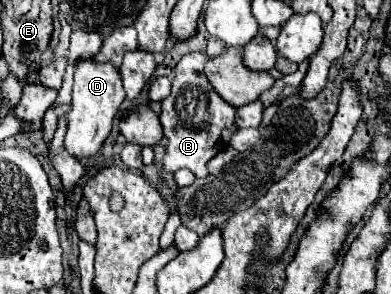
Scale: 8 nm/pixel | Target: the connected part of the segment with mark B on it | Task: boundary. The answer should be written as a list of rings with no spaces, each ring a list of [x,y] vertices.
[[[204,52],[184,54],[182,60],[176,64],[172,92],[168,98],[162,100],[160,122],[164,126],[164,136],[168,140],[166,156],[164,156],[166,172],[188,168],[198,178],[204,178],[208,174],[208,168],[204,166],[228,146],[232,134],[236,132],[236,126],[234,126],[236,106],[230,106],[228,102],[224,102],[224,98],[220,98],[220,94],[210,86],[204,74],[204,64],[208,62],[208,58],[210,56]]]

